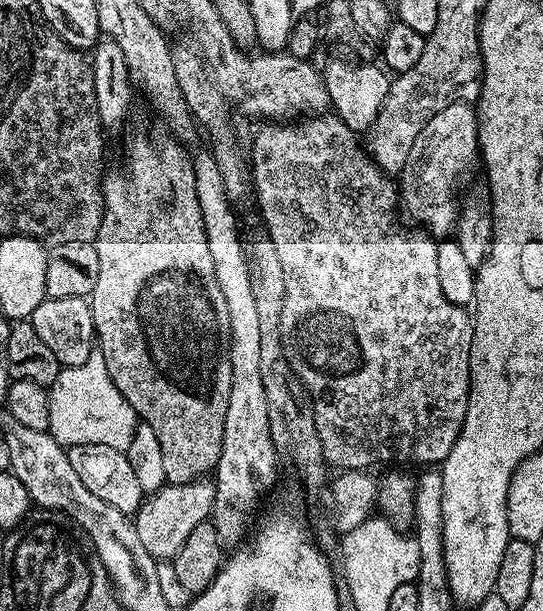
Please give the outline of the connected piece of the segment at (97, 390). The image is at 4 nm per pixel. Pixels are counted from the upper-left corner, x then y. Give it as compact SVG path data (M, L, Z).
M98 351L91 353L77 367L60 368L57 379L49 386L49 423L47 429L64 447L81 443L101 443L105 447L127 450L133 439L137 418L133 407L117 391L109 377L109 367Z

